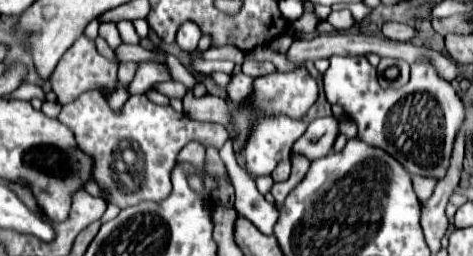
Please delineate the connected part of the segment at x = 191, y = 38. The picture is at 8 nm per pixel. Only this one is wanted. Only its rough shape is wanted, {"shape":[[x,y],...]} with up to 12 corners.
{"shape":[[184,21],[176,33],[182,51],[192,53],[200,33],[194,21]]}

